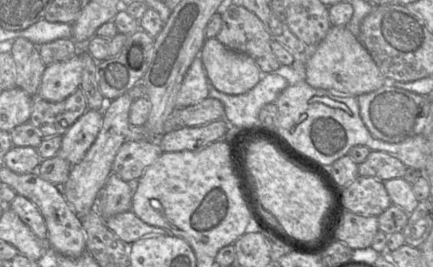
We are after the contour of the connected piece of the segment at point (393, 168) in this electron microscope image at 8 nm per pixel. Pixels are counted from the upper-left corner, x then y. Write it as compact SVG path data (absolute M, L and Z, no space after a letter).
M370 151L367 158L358 164L358 175L374 177L380 181L386 181L394 178L402 178L407 166L393 155L383 151Z

